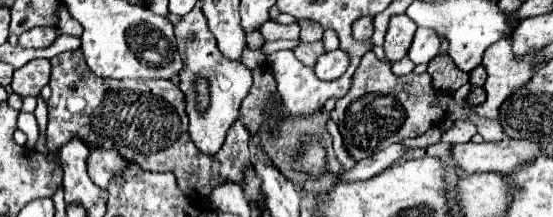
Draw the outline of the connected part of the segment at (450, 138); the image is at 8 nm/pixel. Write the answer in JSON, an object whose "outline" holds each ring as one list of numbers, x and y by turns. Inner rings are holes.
{"outline":[[456,122,450,130,446,130,442,134,442,142,448,144,462,144,462,142,470,142,470,138,476,134,476,126,470,122]]}

